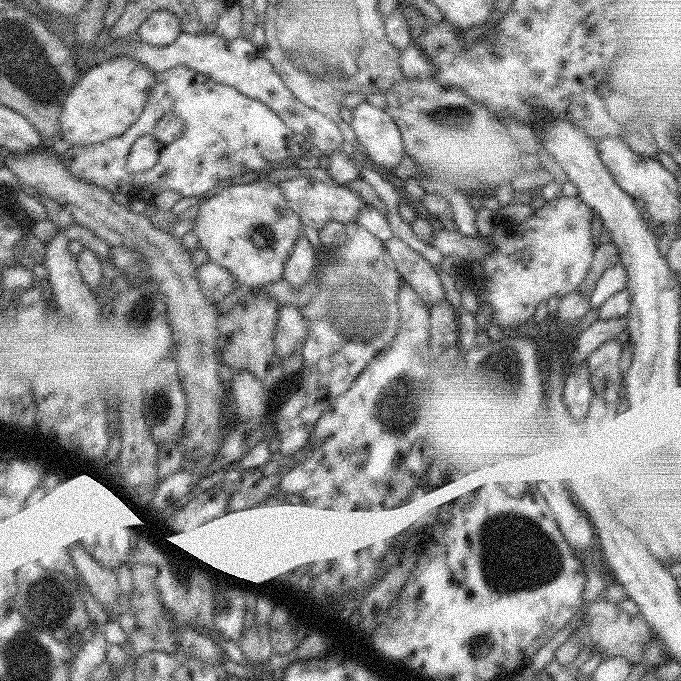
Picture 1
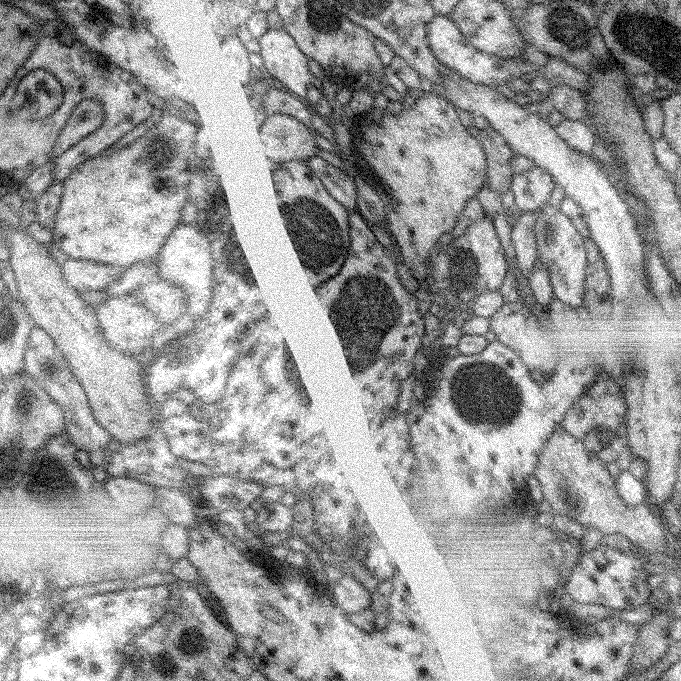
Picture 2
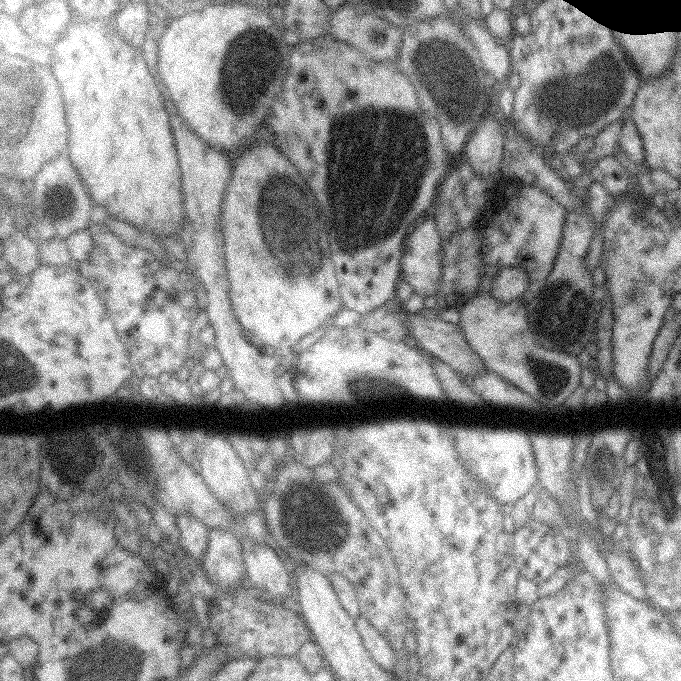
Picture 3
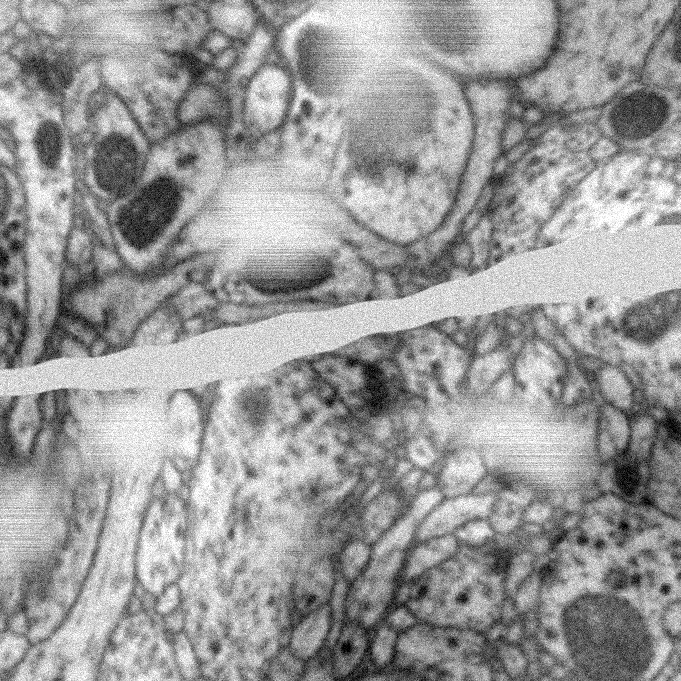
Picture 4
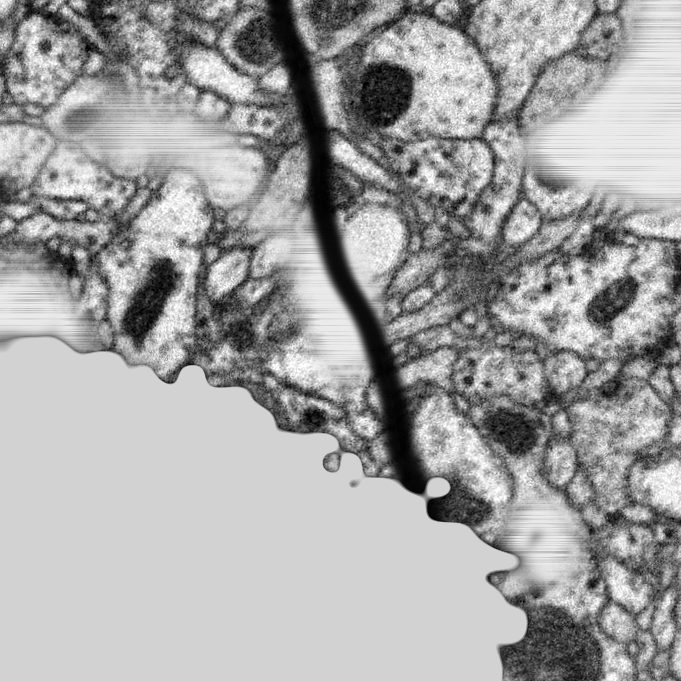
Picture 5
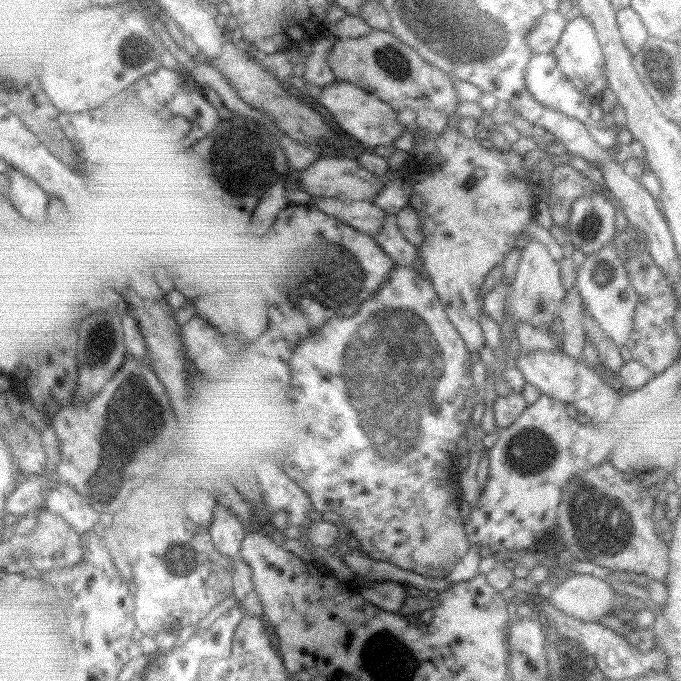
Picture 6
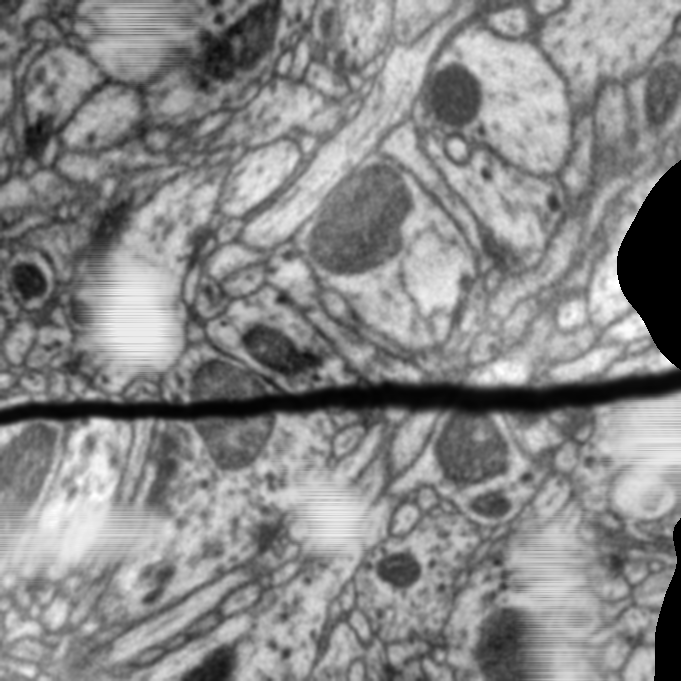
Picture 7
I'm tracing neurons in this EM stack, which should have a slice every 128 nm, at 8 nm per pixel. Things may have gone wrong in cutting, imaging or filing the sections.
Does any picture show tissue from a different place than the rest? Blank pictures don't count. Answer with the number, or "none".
none

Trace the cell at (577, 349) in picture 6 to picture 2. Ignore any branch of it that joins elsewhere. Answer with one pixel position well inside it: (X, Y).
(522, 238)

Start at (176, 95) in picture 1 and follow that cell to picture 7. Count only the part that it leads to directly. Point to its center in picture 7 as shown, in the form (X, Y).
(509, 211)

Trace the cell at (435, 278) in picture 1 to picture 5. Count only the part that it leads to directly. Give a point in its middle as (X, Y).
(268, 257)

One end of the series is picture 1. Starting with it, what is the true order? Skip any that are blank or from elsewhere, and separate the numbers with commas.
1, 2, 6, 7, 5, 4, 3

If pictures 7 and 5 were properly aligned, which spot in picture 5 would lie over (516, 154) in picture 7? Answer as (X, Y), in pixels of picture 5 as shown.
(456, 128)

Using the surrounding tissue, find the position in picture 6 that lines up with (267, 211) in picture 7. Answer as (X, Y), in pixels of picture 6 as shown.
(339, 143)

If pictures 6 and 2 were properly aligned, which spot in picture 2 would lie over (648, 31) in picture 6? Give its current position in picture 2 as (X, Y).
(570, 1)

